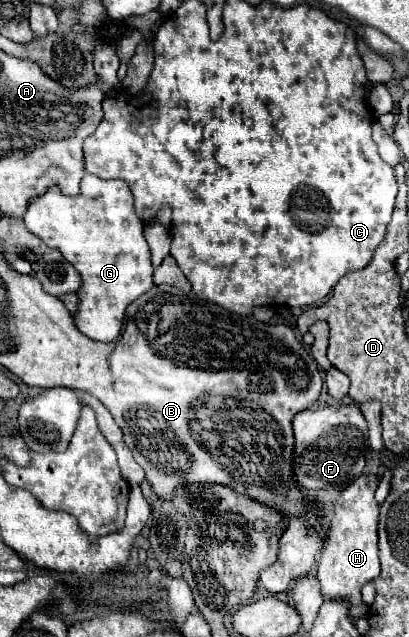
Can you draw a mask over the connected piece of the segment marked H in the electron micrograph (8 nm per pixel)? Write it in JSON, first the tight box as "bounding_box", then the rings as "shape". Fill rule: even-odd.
{"bounding_box":[318,474,380,620],"shape":[[[362,474],[348,488],[344,488],[344,492],[334,504],[334,516],[330,520],[328,540],[318,560],[318,580],[322,586],[324,598],[348,600],[352,604],[350,608],[352,620],[368,612],[368,606],[360,598],[360,590],[364,584],[372,582],[380,574],[378,540],[376,540],[380,504],[374,498],[378,484],[380,484],[378,474]]]}

